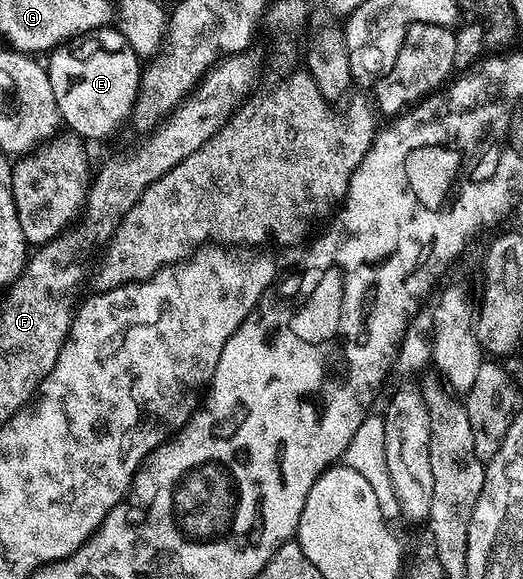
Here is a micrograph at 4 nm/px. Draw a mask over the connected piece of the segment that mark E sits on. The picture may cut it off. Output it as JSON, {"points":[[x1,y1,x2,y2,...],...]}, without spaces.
{"points":[[100,29,80,35,78,39,68,39,50,52,46,60,49,85,53,85,53,97,57,97,57,109,60,120,68,132,74,133,84,141,103,139,111,135,123,122,132,118,135,110,135,98,139,92,141,78,141,60,133,53,129,41,118,29]]}

